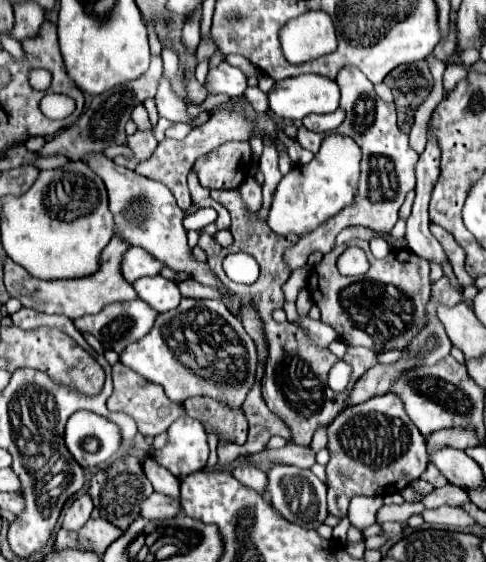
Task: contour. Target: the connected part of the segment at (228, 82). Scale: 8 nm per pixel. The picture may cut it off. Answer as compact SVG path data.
M221 62L219 66L207 72L207 88L215 96L225 94L229 98L237 98L237 96L243 96L247 88L247 78L239 68L227 62Z

